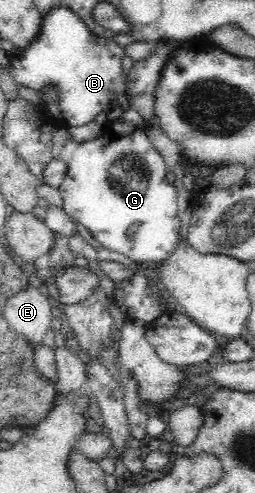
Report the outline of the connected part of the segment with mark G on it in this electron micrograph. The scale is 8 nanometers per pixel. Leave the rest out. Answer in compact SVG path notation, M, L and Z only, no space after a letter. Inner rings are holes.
M127 121L111 122L108 130L97 139L79 143L72 152L72 160L67 164L66 179L58 189L64 201L62 210L65 214L87 228L103 248L127 256L138 264L147 261L150 265L156 265L176 250L181 220L177 208L177 190L167 182L168 170L164 160L142 132L142 127ZM132 224L138 224L138 227L136 232L129 235L128 228Z

